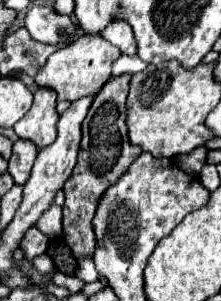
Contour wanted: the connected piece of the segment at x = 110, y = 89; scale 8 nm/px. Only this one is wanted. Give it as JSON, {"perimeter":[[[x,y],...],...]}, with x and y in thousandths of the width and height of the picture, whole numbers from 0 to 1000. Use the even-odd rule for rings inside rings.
{"perimeter":[[[534,252],[498,259],[462,299],[434,312],[398,385],[371,405],[371,478],[353,505],[353,538],[335,551],[326,585],[290,611],[299,671],[281,684],[281,764],[290,764],[290,804],[326,831],[335,857],[425,850],[434,837],[434,777],[416,771],[416,718],[443,691],[452,651],[471,645],[471,625],[498,625],[516,598],[543,598],[561,571],[588,558],[597,532],[633,518],[633,492],[606,478],[579,478],[579,419],[561,399],[570,372],[570,319],[579,319],[579,279],[588,252]]]}

